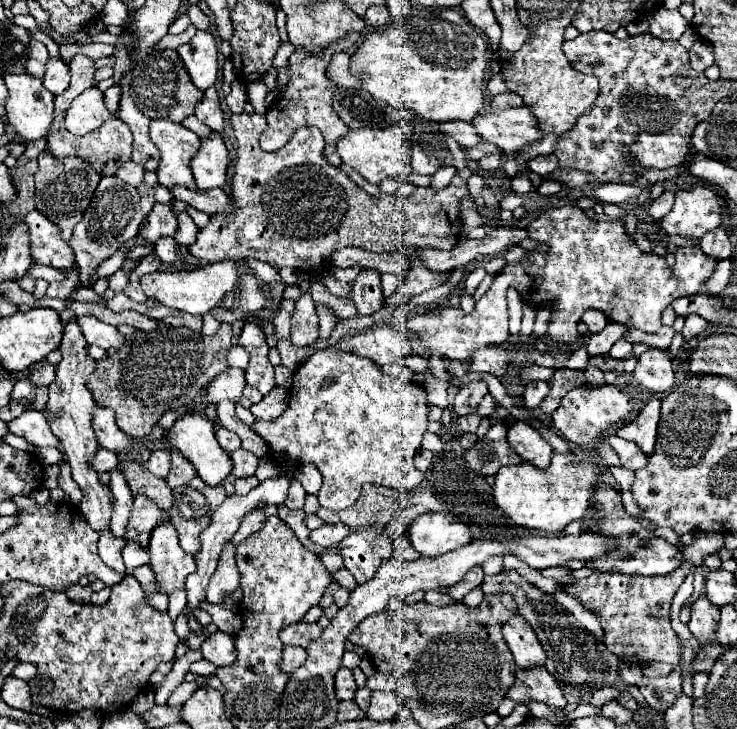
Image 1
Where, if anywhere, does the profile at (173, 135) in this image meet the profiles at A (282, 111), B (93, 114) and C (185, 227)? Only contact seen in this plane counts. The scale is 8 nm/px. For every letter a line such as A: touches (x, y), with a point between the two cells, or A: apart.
A: apart
B: apart
C: apart

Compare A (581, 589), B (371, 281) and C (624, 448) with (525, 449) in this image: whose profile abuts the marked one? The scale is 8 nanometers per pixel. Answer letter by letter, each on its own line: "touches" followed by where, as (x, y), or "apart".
A: apart
B: apart
C: apart

